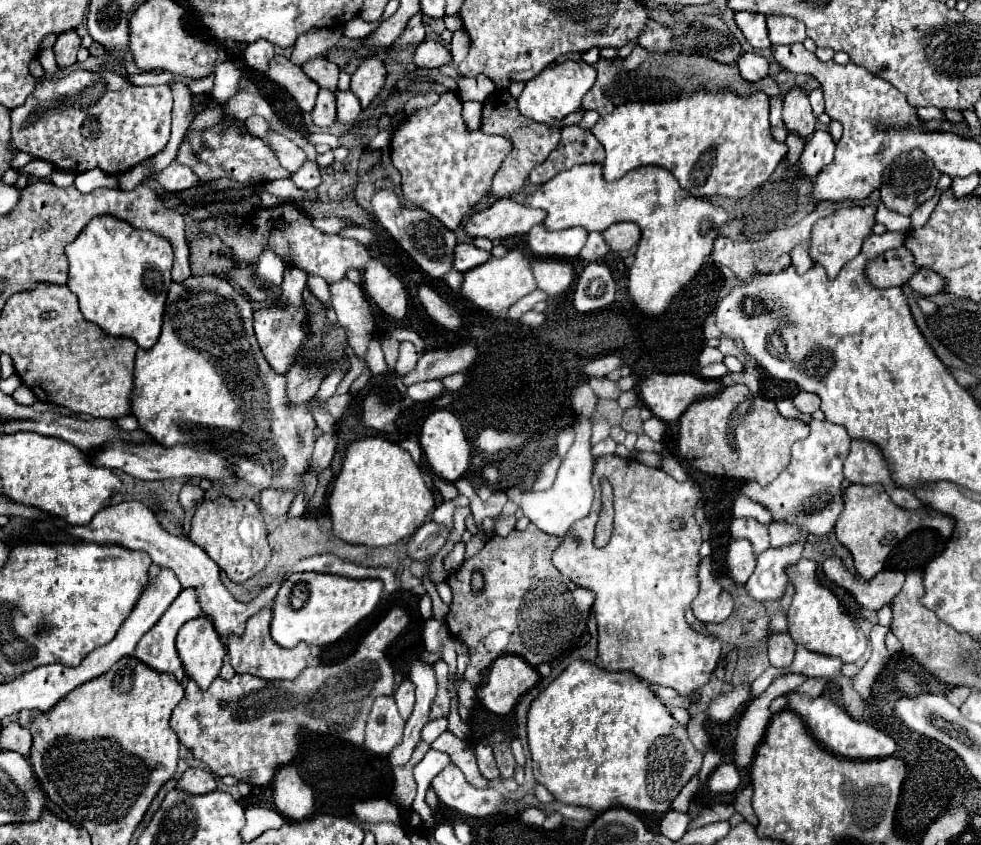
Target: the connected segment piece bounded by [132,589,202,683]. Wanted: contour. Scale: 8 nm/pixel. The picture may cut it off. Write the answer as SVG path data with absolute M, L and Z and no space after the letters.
M184 589L180 593L180 597L166 609L166 613L158 619L158 625L154 625L154 629L150 629L150 633L146 633L142 637L142 641L138 641L136 645L136 651L132 653L132 657L136 657L138 661L146 663L148 667L152 667L154 671L160 671L160 673L172 673L180 683L184 679L184 669L182 669L182 663L178 659L178 653L176 653L176 635L178 635L178 629L190 621L190 619L196 619L202 615L202 609L200 609L200 603L198 603L198 593L194 589Z

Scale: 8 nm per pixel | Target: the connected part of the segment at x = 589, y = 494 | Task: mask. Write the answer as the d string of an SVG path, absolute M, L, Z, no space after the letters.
M578 417L576 419L576 441L570 447L570 451L566 453L560 469L558 469L558 477L554 481L554 485L546 491L540 493L520 493L518 489L510 489L508 497L512 501L516 501L520 505L520 509L524 511L524 515L544 533L548 535L568 535L572 533L572 525L586 517L586 513L590 513L592 507L592 499L594 499L594 489L592 489L592 467L594 467L594 457L590 453L590 421L586 417Z

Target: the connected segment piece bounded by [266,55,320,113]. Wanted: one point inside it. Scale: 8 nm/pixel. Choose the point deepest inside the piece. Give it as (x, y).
(282, 71)

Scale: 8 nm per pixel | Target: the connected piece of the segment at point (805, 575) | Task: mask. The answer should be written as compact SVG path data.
M800 559L796 565L790 565L786 569L790 583L794 585L794 599L788 609L788 631L792 639L806 647L808 651L830 655L830 657L840 657L846 663L854 663L858 657L862 657L866 649L866 637L860 637L858 629L854 627L850 615L846 615L834 597L832 591L822 587L816 581L816 563L810 559Z

